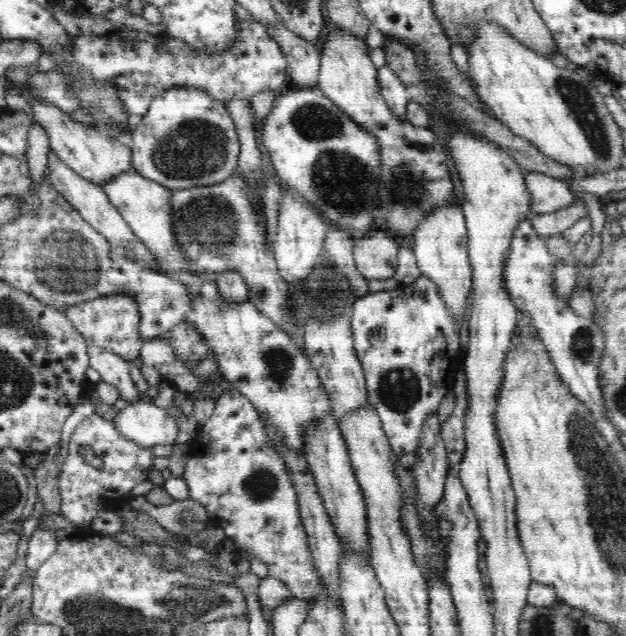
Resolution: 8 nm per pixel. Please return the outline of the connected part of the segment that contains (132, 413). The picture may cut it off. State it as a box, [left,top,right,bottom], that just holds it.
[114,402,179,449]

